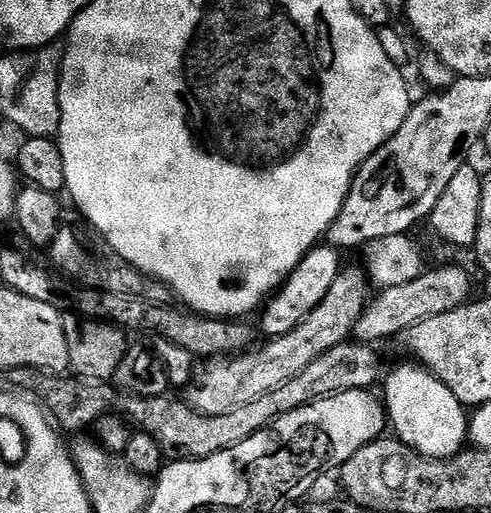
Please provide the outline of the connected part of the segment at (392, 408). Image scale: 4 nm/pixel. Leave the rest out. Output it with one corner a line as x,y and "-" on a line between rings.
419,364
400,366
387,371
388,387
382,394
386,407
386,418
394,429
395,437
412,450
427,458
455,458
466,446
466,427
470,421
469,411
464,403
435,378
432,373

